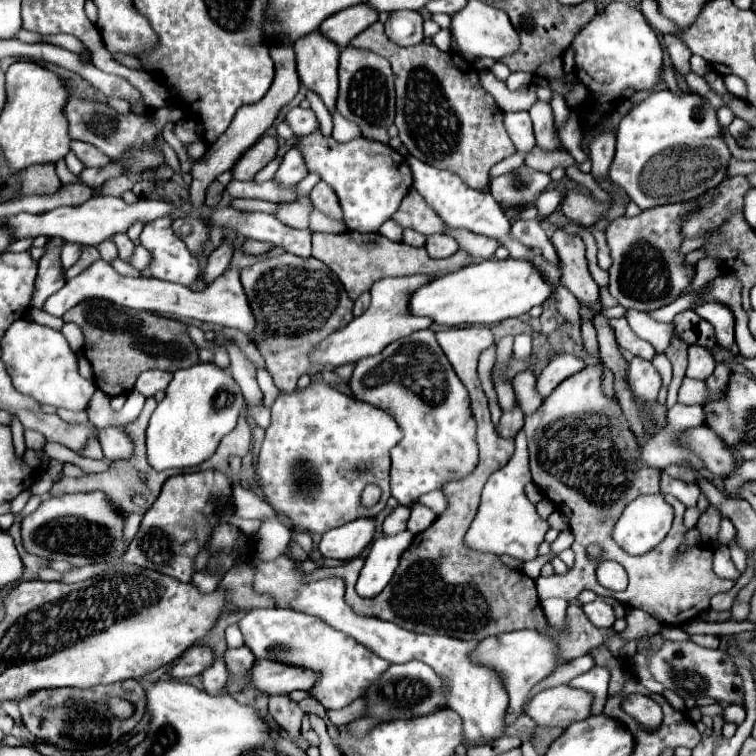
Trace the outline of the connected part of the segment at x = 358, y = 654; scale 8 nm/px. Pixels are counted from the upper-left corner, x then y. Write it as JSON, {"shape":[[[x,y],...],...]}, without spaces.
{"shape":[[[252,609],[244,615],[238,627],[244,635],[246,647],[250,647],[256,659],[272,659],[316,671],[320,677],[310,693],[328,711],[350,705],[360,697],[360,693],[364,693],[370,681],[380,677],[390,665],[386,659],[374,655],[346,633],[330,629],[330,625],[326,625],[322,619],[294,609]]]}

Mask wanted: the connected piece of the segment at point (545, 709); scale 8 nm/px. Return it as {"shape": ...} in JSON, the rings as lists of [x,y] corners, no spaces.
{"shape":[[[568,685],[544,689],[528,705],[528,717],[540,727],[568,727],[590,717],[594,697],[584,689]]]}

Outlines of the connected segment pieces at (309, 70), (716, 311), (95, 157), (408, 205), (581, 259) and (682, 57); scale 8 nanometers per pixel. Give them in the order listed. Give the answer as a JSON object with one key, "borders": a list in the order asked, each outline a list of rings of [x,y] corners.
{"borders":[[[[316,29],[294,41],[294,51],[300,81],[320,95],[328,111],[334,111],[338,97],[340,47]]],[[[710,301],[710,303],[698,305],[694,311],[702,319],[706,319],[708,323],[714,325],[716,339],[718,339],[720,347],[728,349],[734,343],[734,315],[728,305],[718,303],[718,301]]],[[[70,141],[70,151],[74,151],[74,155],[84,163],[84,167],[100,167],[100,165],[106,165],[110,163],[110,159],[100,153],[98,149],[94,149],[94,145],[90,143],[82,143],[82,141]]],[[[410,189],[410,193],[404,197],[400,203],[398,211],[392,215],[392,219],[402,225],[404,229],[416,229],[422,235],[434,235],[434,233],[444,233],[444,221],[426,205],[426,201],[420,197],[416,189]]],[[[556,229],[556,233],[552,235],[552,245],[556,247],[558,257],[562,261],[562,285],[566,285],[566,289],[574,293],[584,305],[596,307],[600,293],[588,271],[582,239],[578,235],[568,235],[562,229]]],[[[664,35],[664,45],[674,63],[674,69],[686,75],[686,71],[690,71],[690,55],[692,55],[690,49],[686,49],[686,45],[674,35]]]]}

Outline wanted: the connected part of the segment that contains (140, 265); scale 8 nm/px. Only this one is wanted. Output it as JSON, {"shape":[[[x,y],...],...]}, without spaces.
{"shape":[[[136,245],[134,253],[132,253],[132,257],[130,257],[130,265],[132,265],[134,269],[142,271],[142,269],[146,269],[148,263],[150,263],[150,253],[148,253],[142,245]]]}

